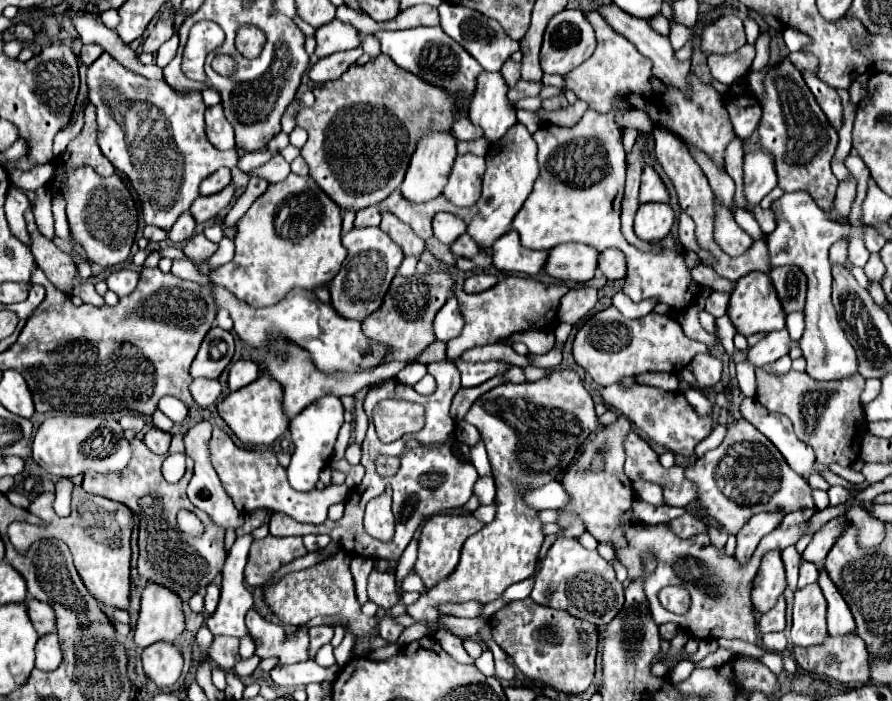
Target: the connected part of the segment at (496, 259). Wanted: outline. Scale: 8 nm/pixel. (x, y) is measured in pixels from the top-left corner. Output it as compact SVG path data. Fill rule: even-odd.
M516 230L500 236L492 244L492 264L502 272L520 272L534 276L544 268L548 252L536 252L520 246Z

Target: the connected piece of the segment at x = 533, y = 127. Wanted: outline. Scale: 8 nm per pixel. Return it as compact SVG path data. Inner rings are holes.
M516 110L516 116L518 116L518 120L520 120L524 126L528 126L528 130L530 130L532 134L540 128L540 116L538 116L538 112L524 112L524 110Z

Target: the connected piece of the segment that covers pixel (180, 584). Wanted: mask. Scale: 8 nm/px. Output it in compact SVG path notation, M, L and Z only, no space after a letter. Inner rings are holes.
M138 438L130 440L132 444L132 460L122 472L92 472L88 470L84 474L82 488L88 494L96 494L108 500L116 500L124 506L128 506L138 518L140 518L140 538L138 538L138 574L144 576L150 582L156 582L174 594L180 596L180 600L190 600L196 592L206 588L224 566L226 550L224 550L224 530L212 522L212 518L198 510L186 496L186 486L194 474L194 460L186 456L186 474L180 482L168 484L160 472L162 462L166 456L152 454ZM180 508L196 510L200 520L206 526L206 532L202 538L192 538L178 530L176 526L176 512Z

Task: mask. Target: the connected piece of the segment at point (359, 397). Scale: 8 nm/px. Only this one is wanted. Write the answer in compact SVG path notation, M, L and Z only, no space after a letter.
M382 380L380 382L376 382L376 384L370 384L370 386L366 386L366 388L362 388L360 392L356 392L354 394L354 398L356 398L356 410L355 410L355 419L354 419L354 432L355 432L355 443L362 444L365 439L366 432L368 429L368 417L363 410L364 398L366 398L366 394L374 388L374 386L378 386L378 384L382 384Z

